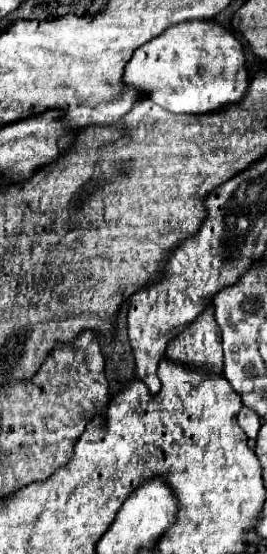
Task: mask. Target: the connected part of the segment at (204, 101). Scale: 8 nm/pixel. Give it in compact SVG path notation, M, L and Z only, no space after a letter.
M184 21L138 47L124 67L122 81L172 113L200 113L242 99L248 69L242 43L224 27L212 21Z

